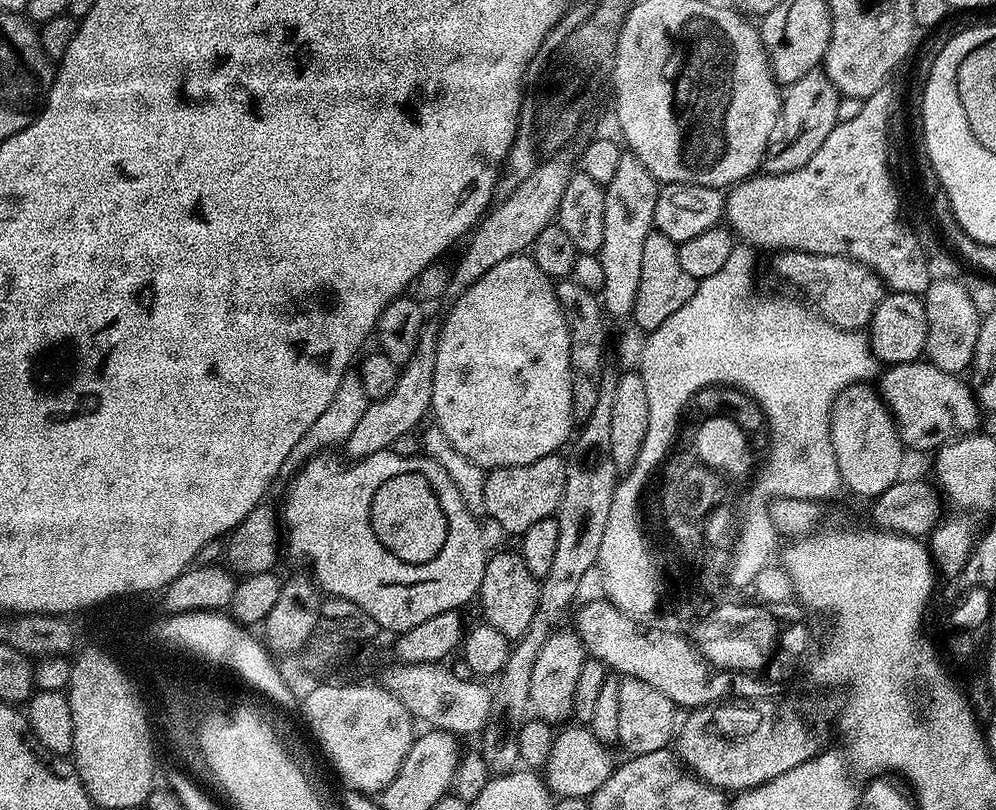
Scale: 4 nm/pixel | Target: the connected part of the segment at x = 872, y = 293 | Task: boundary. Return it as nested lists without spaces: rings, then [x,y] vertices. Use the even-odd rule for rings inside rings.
[[[777,251],[772,268],[784,280],[804,291],[803,299],[834,326],[853,330],[867,329],[872,315],[886,295],[886,285],[878,273],[849,256],[815,256],[809,252]]]

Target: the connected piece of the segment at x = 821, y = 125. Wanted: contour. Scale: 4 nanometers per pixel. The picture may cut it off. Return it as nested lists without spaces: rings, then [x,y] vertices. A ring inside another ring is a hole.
[[[820,68],[810,70],[798,82],[787,85],[780,101],[778,122],[774,126],[774,134],[770,134],[768,148],[764,151],[763,171],[770,176],[786,174],[790,170],[798,170],[798,166],[806,166],[815,152],[826,142],[830,130],[834,130],[838,116],[838,102],[841,94],[830,82],[830,78]]]

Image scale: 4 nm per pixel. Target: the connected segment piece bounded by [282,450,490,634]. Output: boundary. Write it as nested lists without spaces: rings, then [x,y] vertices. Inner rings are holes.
[[[391,450],[370,454],[364,460],[353,459],[352,464],[343,464],[336,454],[316,454],[312,459],[287,481],[288,493],[284,496],[284,512],[282,508],[282,528],[286,533],[286,552],[292,556],[301,556],[308,560],[310,576],[315,581],[321,593],[338,598],[347,598],[357,606],[362,606],[374,622],[385,633],[399,634],[406,630],[414,630],[414,626],[434,618],[437,614],[446,614],[463,609],[463,604],[468,604],[477,599],[482,586],[482,574],[486,570],[486,562],[490,555],[489,549],[484,549],[484,532],[480,529],[477,513],[471,512],[458,492],[458,486],[442,470],[437,460],[428,459],[421,454],[402,458]],[[408,468],[420,468],[438,488],[438,494],[444,498],[442,504],[450,514],[452,522],[452,544],[454,556],[458,560],[370,560],[370,496],[372,488],[378,484],[378,478],[384,478],[386,472],[404,472]]]

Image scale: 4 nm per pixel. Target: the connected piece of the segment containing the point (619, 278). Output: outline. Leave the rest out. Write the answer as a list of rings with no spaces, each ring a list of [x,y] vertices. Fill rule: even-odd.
[[[631,154],[621,155],[618,170],[604,190],[606,198],[606,230],[598,258],[602,262],[602,303],[605,313],[616,320],[628,320],[632,315],[634,298],[638,298],[638,282],[642,279],[642,249],[646,234],[654,231],[654,206],[661,185]]]

